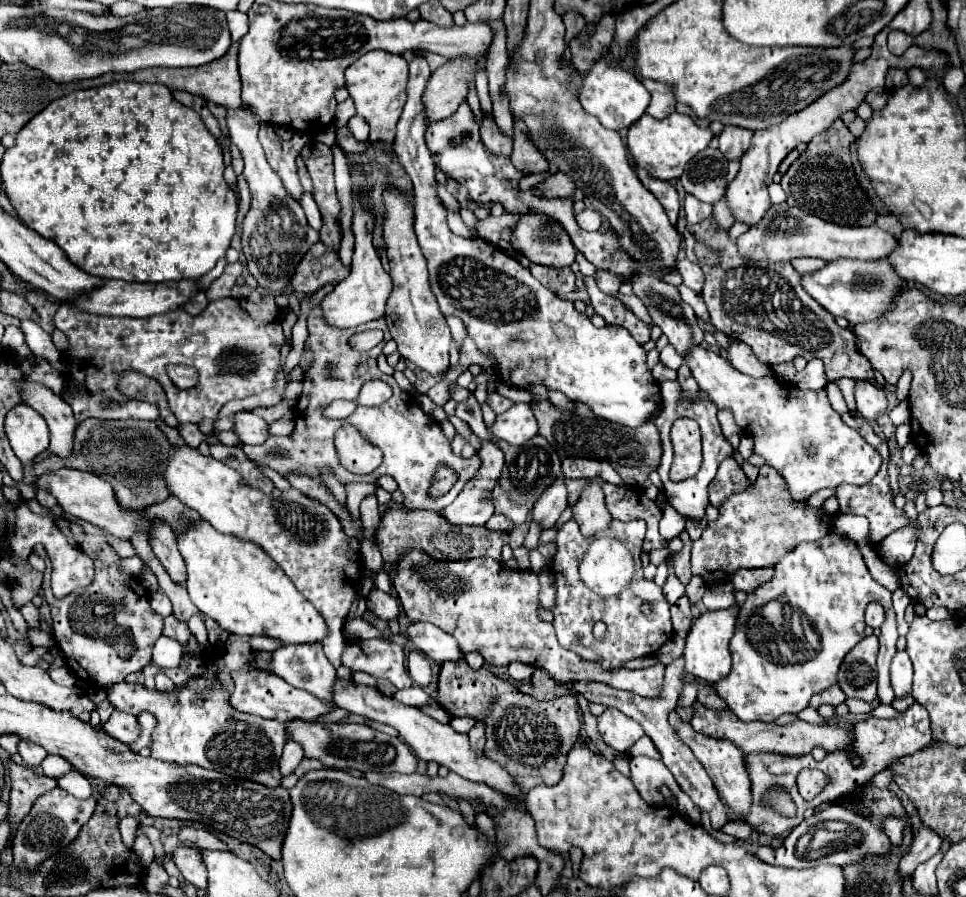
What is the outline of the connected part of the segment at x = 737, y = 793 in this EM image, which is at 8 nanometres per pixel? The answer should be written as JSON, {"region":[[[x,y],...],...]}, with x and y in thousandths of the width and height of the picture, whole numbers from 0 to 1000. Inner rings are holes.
{"region":[[[695,794],[695,809],[701,814],[703,823],[717,836],[719,845],[730,854],[732,863],[736,865],[736,870],[746,887],[746,894],[753,896],[765,914],[771,916],[775,901],[777,901],[777,870],[775,870],[773,856],[771,856],[771,841],[757,825],[744,825],[744,823],[736,823],[736,821],[728,821],[724,816],[719,816],[715,812],[715,807],[705,805],[699,794]]]}

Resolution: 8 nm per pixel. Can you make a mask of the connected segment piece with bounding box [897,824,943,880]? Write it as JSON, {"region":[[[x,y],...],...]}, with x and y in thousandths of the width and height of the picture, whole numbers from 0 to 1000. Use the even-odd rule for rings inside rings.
{"region":[[[953,919],[953,923],[945,923],[941,948],[937,950],[937,954],[929,965],[931,979],[933,981],[941,979],[953,961],[960,961],[974,945],[974,939],[976,939],[974,932],[968,925],[964,925],[960,919]]]}

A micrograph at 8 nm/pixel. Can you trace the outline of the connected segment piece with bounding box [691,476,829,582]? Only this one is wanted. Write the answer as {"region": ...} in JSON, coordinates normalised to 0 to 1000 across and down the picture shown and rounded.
{"region":[[[786,531],[784,537],[786,540],[782,544],[775,542],[773,546],[757,551],[751,560],[746,560],[744,577],[734,582],[734,586],[728,591],[726,600],[717,604],[717,609],[715,609],[715,638],[717,638],[717,642],[726,642],[730,649],[755,647],[767,633],[802,631],[825,606],[829,606],[833,602],[848,602],[848,600],[856,598],[858,584],[852,582],[852,575],[854,575],[854,566],[852,564],[844,566],[837,560],[833,560],[827,566],[827,562],[819,555],[813,535],[811,533],[806,535],[806,531],[804,531],[802,542],[800,542],[800,537],[796,537],[794,531]]]}

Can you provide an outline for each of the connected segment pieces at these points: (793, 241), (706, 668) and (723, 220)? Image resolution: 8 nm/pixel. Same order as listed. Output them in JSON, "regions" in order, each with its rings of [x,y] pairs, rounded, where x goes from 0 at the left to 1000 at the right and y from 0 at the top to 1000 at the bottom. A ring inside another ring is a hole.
{"regions":[[[[800,227],[786,250],[777,252],[769,263],[763,265],[765,281],[777,290],[794,290],[794,292],[813,292],[827,285],[844,285],[854,292],[862,292],[869,288],[887,288],[887,290],[910,290],[918,288],[929,276],[929,263],[912,256],[910,252],[866,252],[846,241],[833,239],[829,232],[817,227]]],[[[763,678],[755,680],[738,680],[726,685],[722,691],[717,691],[711,711],[709,711],[709,747],[726,758],[732,758],[740,763],[742,758],[748,758],[757,749],[757,729],[755,729],[755,713],[761,707],[761,693],[763,693]]],[[[751,217],[747,220],[747,222],[744,225],[742,225],[738,230],[737,240],[740,243],[741,247],[743,250],[743,253],[748,256],[754,258],[761,247],[761,243],[758,240],[754,229],[753,229]]]]}

